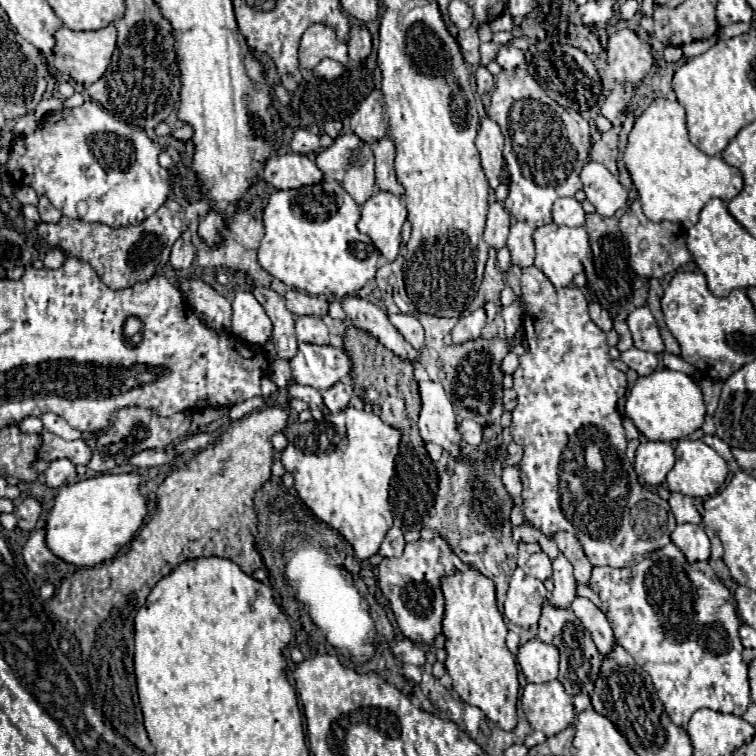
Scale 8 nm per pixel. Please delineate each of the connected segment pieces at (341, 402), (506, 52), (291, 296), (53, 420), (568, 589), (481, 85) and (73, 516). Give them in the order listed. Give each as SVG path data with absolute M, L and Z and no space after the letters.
M336 382L332 388L322 392L322 400L324 400L324 406L330 412L340 412L340 410L344 410L348 406L350 394L348 394L348 390L346 390L346 386L342 382Z
M506 44L500 48L498 52L498 58L496 62L504 68L504 70L512 70L512 68L518 68L518 66L524 66L526 60L524 60L524 52L518 50L514 44Z
M288 290L286 292L286 308L292 312L292 314L298 314L298 316L326 316L326 298L322 296L310 296L302 290Z
M44 414L44 416L42 416L42 424L44 424L46 430L50 430L50 432L62 436L64 440L78 440L78 438L82 438L82 432L76 430L76 428L72 428L62 416Z
M558 554L556 560L552 560L554 566L554 590L550 594L550 602L560 608L570 608L572 600L576 598L576 580L572 574L572 564L568 564L564 554Z
M478 66L476 70L476 84L478 84L478 92L490 92L494 88L494 76L486 70L486 66Z
M136 472L102 474L102 476L76 482L72 486L62 486L46 518L46 544L58 558L62 558L68 564L74 564L80 568L102 564L114 558L118 550L122 550L126 544L132 542L132 538L144 524L144 518L148 514L148 502L150 500L140 494L140 476Z

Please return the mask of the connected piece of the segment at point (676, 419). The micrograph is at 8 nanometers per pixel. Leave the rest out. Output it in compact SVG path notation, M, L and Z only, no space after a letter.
M664 368L638 378L634 388L630 390L630 396L626 398L626 414L648 440L674 442L696 432L702 426L706 406L702 400L702 390L690 376Z

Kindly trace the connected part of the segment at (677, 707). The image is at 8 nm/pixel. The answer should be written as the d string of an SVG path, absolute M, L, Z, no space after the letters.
M668 544L632 568L594 568L590 588L608 606L616 642L654 682L674 724L686 726L698 708L742 716L750 706L748 664L742 660L736 602L714 576L692 570L684 554Z

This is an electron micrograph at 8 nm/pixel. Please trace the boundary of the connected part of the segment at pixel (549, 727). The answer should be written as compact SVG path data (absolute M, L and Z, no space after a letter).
M558 680L544 684L526 684L522 692L522 710L534 730L554 736L574 720L572 696L564 692Z

